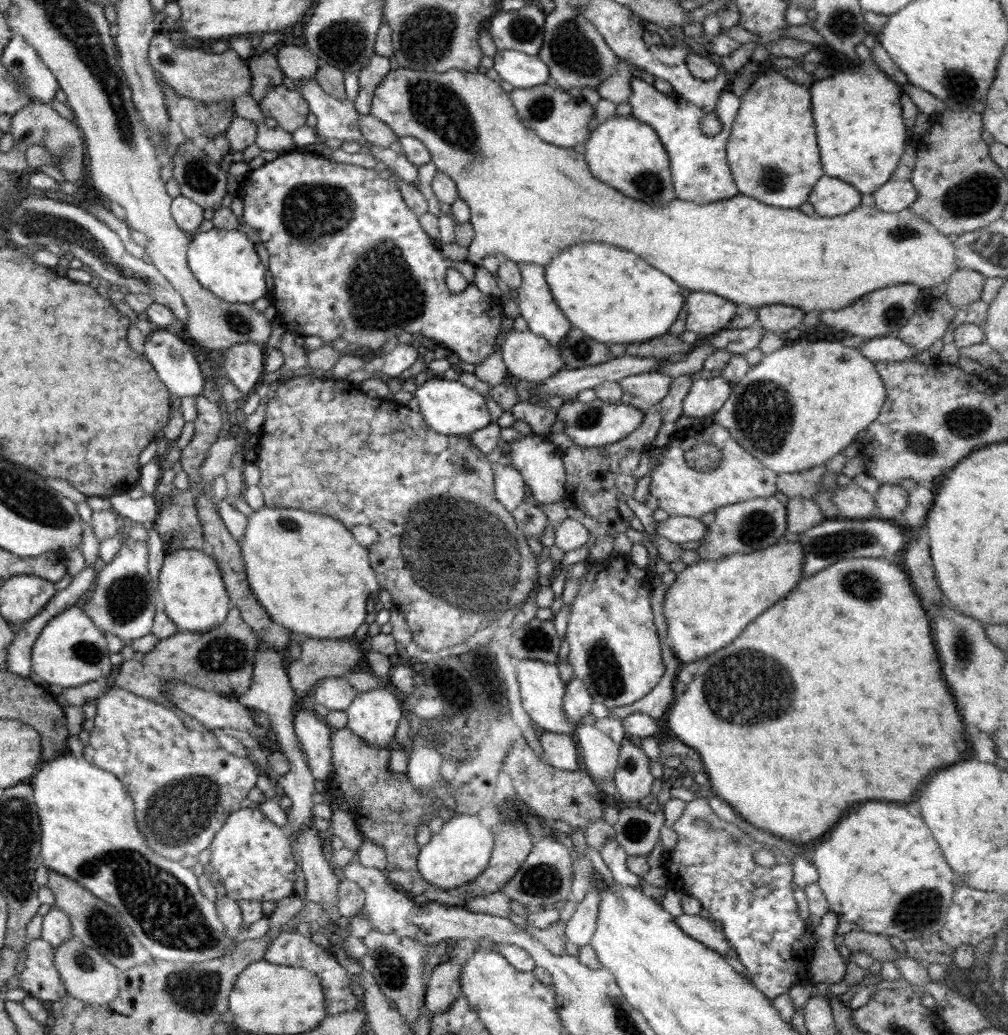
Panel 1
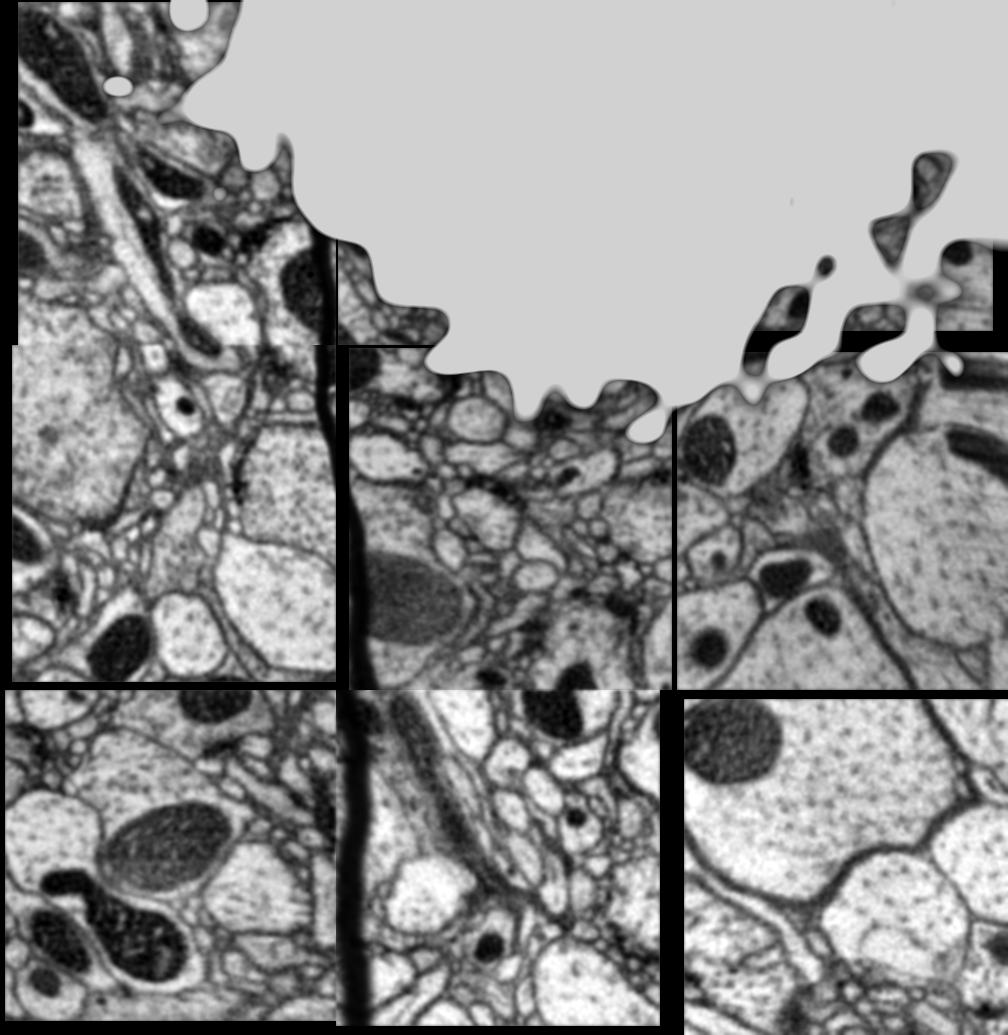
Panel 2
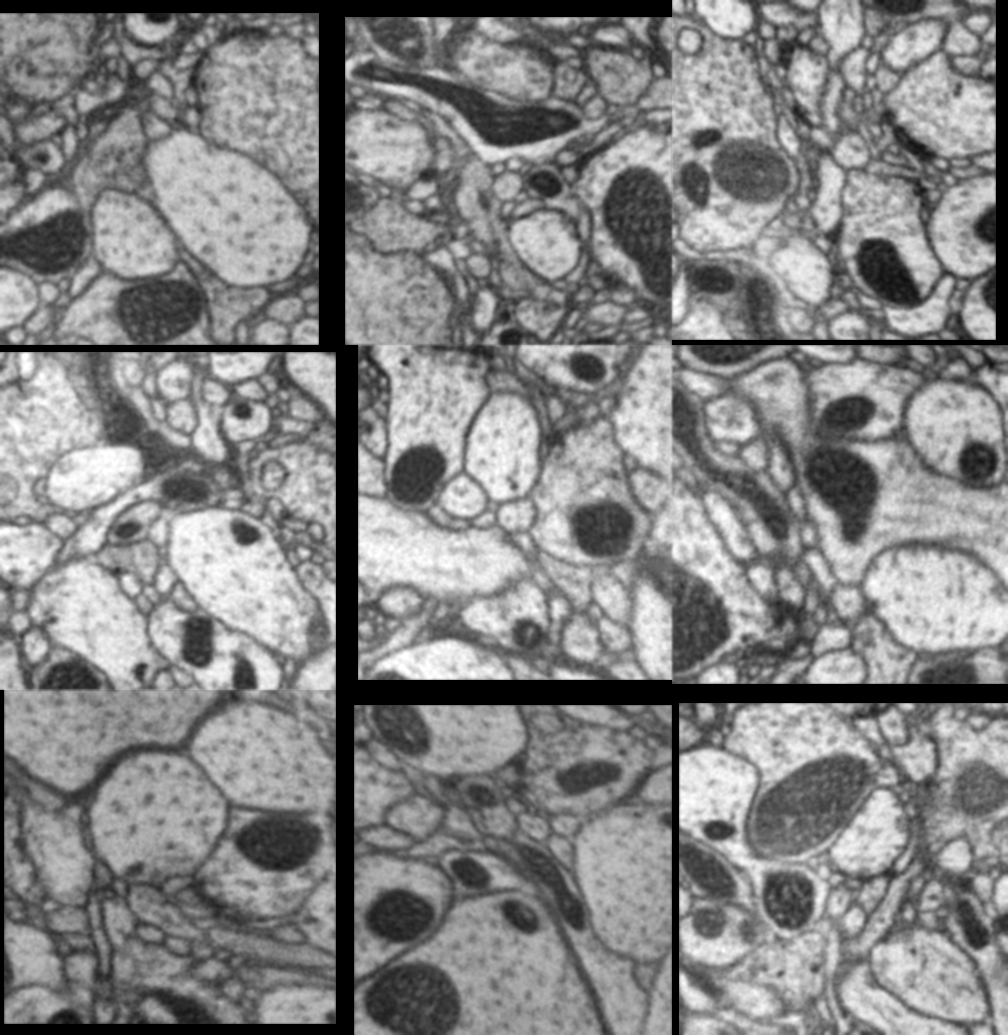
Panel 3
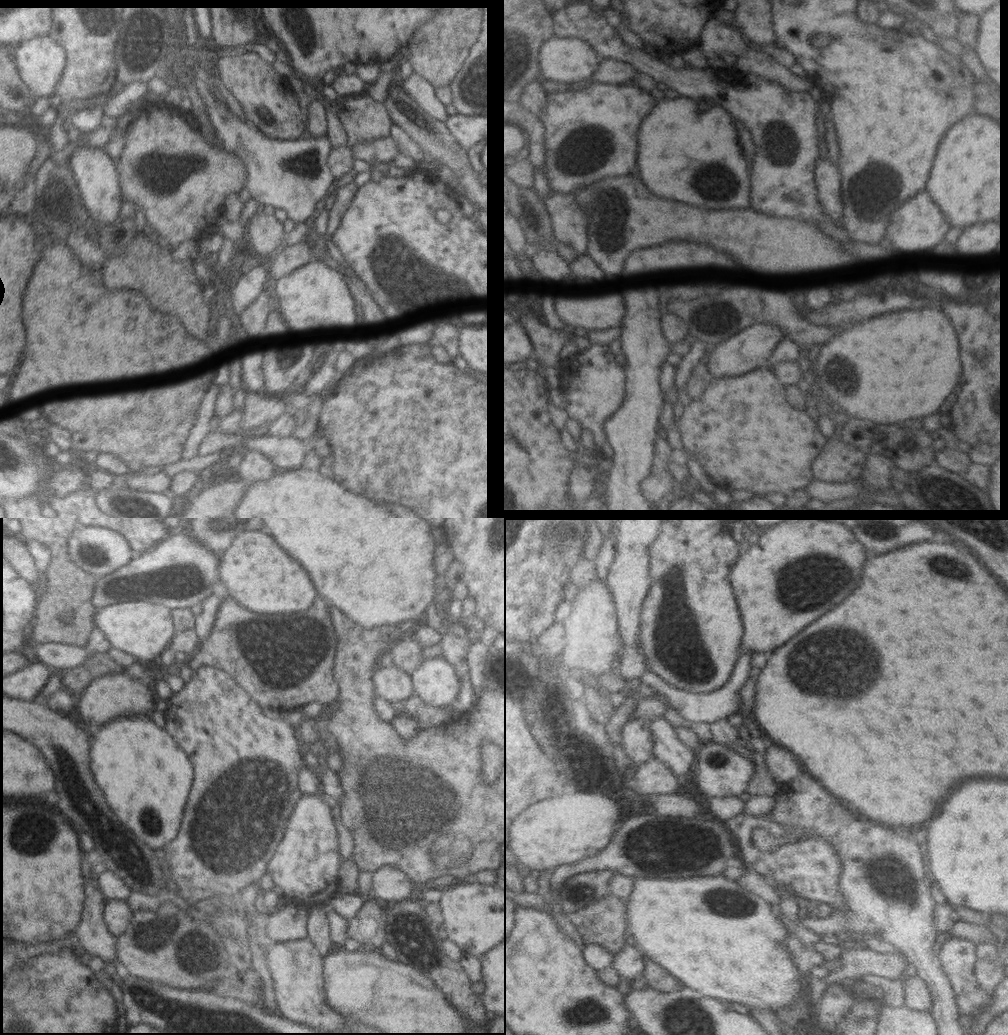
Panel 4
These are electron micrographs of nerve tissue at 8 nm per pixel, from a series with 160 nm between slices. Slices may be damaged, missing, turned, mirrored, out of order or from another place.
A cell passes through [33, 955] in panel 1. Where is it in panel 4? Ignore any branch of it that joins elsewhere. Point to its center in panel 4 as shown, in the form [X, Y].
[94, 938]

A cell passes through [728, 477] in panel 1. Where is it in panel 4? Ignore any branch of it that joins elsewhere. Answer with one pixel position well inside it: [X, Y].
[747, 437]

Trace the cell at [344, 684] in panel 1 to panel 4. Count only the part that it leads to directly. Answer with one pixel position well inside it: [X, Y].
[392, 684]

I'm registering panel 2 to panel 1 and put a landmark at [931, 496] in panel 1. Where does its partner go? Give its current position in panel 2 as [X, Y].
[865, 503]

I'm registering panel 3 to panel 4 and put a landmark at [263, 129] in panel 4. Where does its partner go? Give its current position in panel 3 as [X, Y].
[499, 95]

